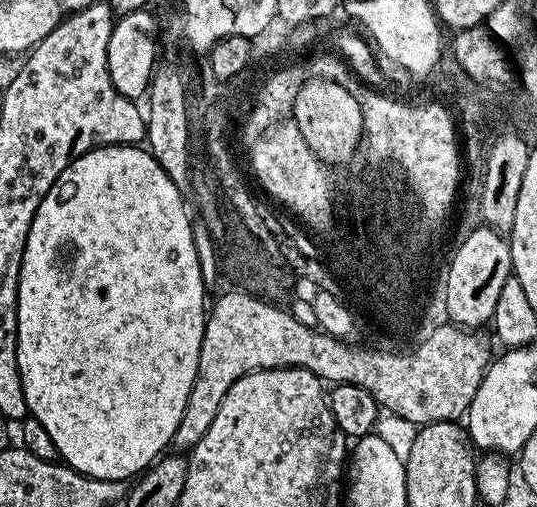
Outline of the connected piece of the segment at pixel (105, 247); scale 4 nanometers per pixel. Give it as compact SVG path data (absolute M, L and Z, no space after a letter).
M138 145L96 147L73 159L68 169L56 177L44 201L40 201L40 209L36 209L36 217L28 229L18 282L18 364L28 412L40 421L40 425L44 425L44 429L48 429L48 437L52 437L61 462L92 479L133 480L170 447L176 425L180 425L180 417L184 417L188 393L192 393L194 388L196 365L200 361L200 345L206 328L208 284L201 275L192 217L186 212L188 203L150 151L142 149Z

